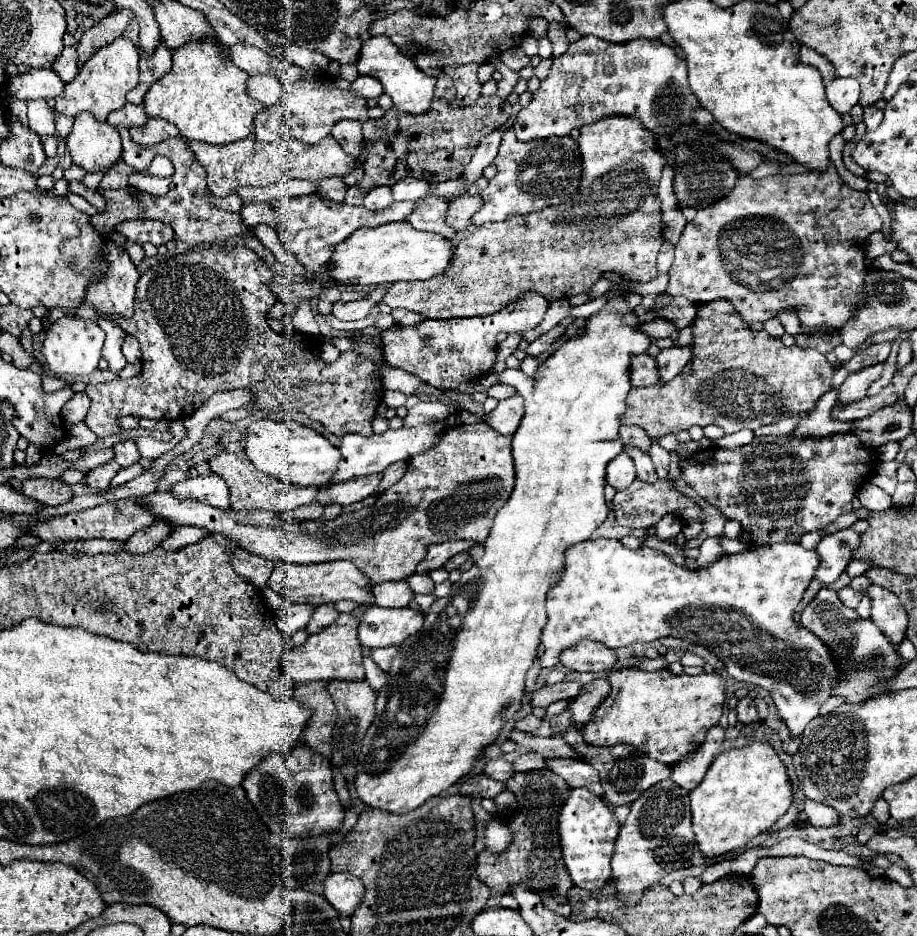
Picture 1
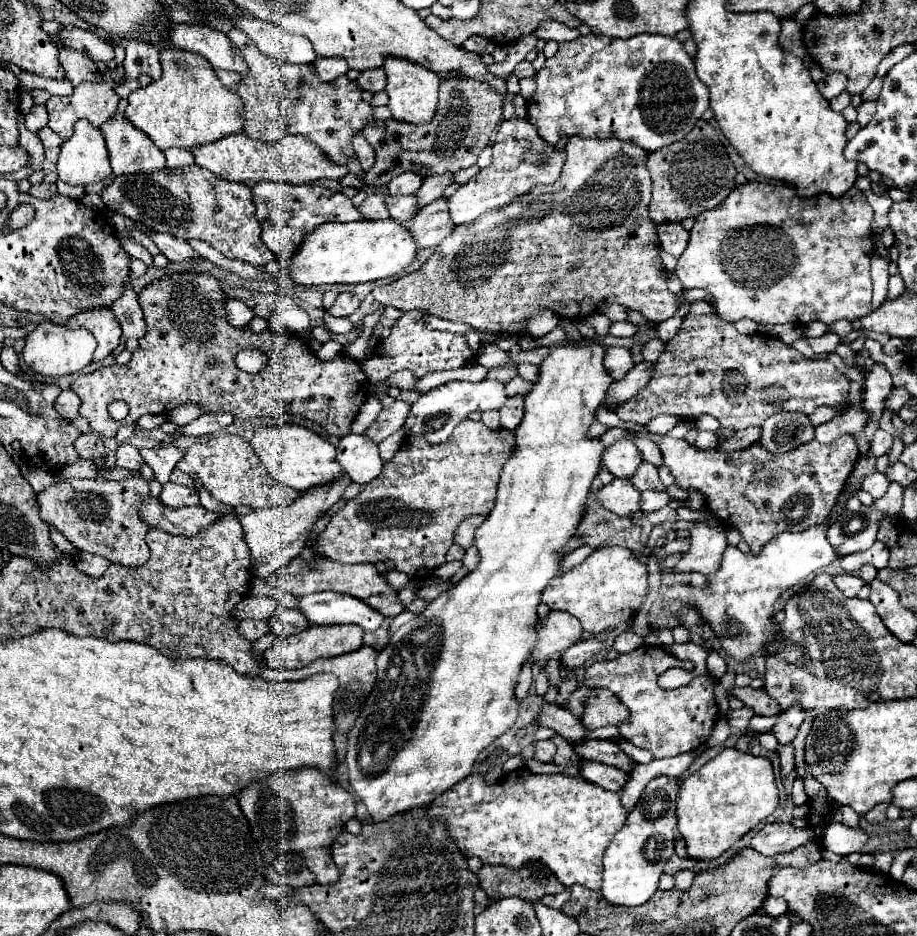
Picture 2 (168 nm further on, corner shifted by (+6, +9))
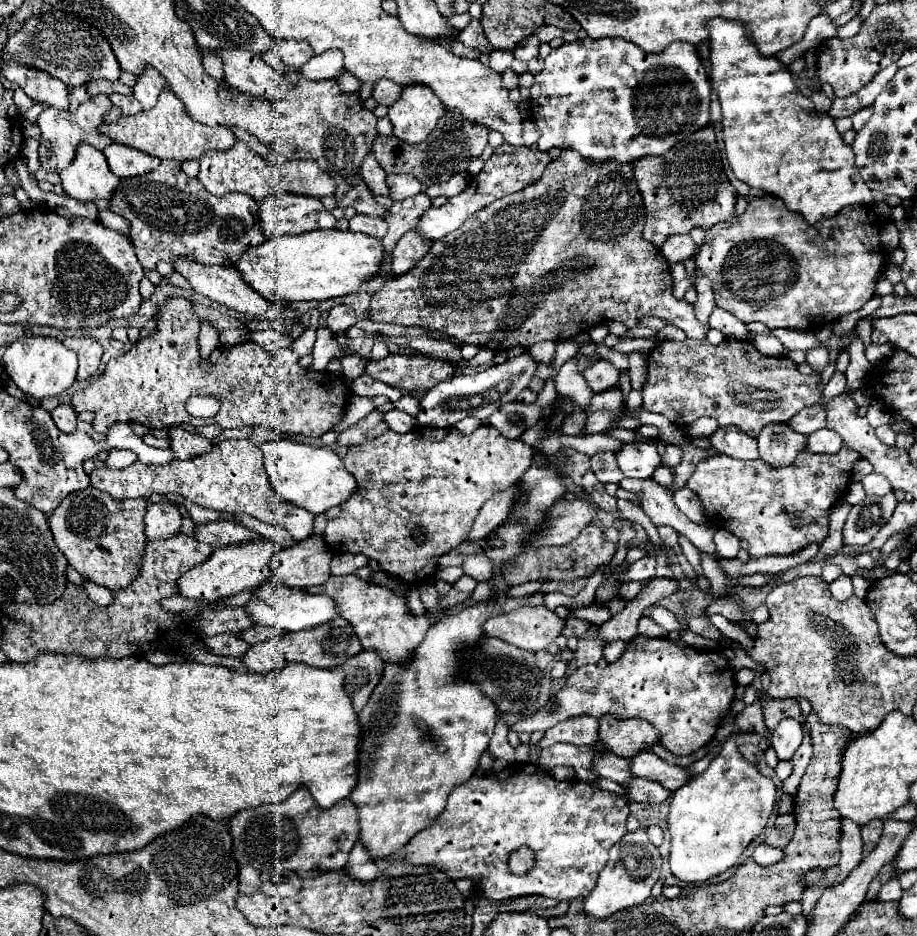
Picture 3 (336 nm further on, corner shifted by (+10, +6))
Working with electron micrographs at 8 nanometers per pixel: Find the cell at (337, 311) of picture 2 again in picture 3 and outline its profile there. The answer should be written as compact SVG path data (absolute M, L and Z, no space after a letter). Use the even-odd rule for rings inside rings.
M335 304L335 306L327 312L327 328L329 328L333 334L339 334L339 332L351 328L355 322L357 322L355 312L353 312L353 308L347 306L347 304Z

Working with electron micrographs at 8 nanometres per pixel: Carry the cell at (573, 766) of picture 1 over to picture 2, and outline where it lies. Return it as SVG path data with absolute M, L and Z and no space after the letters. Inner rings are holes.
M581 761L579 771L585 779L593 781L595 785L603 787L603 789L611 789L611 791L621 791L629 779L629 775L625 771L617 771L615 767L609 767L605 763L585 763Z

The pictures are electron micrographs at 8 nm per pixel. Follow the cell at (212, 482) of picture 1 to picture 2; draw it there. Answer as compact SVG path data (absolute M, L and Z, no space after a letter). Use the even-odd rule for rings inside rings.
M165 483L159 495L159 501L169 509L177 509L177 507L187 507L187 505L199 505L199 495L189 487Z

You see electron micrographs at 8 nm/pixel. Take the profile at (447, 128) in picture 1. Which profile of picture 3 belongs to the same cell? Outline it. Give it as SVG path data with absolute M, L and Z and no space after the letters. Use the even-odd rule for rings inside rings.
M447 110L427 140L419 144L407 144L397 136L377 136L373 140L371 152L387 174L413 174L415 178L421 178L425 186L431 186L449 180L455 172L467 170L469 162L479 158L487 146L487 132L487 126L465 120L461 114Z

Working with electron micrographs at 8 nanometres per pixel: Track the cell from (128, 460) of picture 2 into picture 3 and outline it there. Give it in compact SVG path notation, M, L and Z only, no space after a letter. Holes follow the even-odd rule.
M223 440L211 448L211 452L201 454L191 460L175 460L163 466L133 462L127 468L97 468L91 472L91 486L111 494L117 500L123 498L149 498L153 492L157 494L179 494L181 498L199 504L203 508L233 512L233 514L249 514L261 522L269 522L273 526L281 526L293 534L299 542L313 534L313 514L285 502L271 486L263 466L263 454L251 440Z

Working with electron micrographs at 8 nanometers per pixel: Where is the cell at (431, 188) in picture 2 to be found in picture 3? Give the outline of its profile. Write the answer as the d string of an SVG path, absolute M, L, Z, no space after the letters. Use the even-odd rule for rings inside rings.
M419 192L417 196L411 196L411 198L405 198L401 202L395 202L391 208L389 208L389 214L385 216L387 224L389 224L389 230L383 238L383 246L385 246L385 252L389 254L389 258L385 258L385 266L381 266L381 276L391 276L391 252L393 252L393 246L397 244L397 240L411 228L417 226L419 218L425 214L425 210L431 208L431 198L425 194L425 192Z

